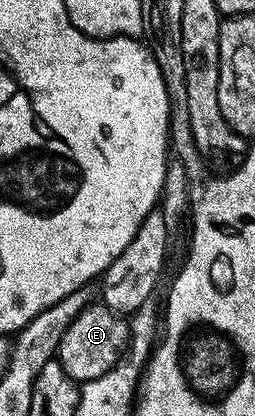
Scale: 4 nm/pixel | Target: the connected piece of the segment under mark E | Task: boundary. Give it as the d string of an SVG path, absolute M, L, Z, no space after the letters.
M97 301L73 319L67 333L63 333L63 341L59 341L55 359L74 381L82 384L89 379L103 377L103 373L118 363L127 351L130 338L130 320L104 302Z

